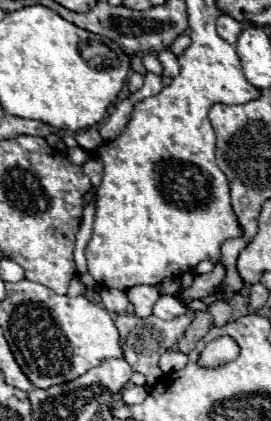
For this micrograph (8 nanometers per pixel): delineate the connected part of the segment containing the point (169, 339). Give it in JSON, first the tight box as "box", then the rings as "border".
{"box":[115,313,193,387],"border":[[[129,313],[115,317],[115,325],[119,329],[119,343],[121,343],[121,349],[123,349],[123,359],[131,365],[133,371],[139,371],[147,377],[147,387],[153,387],[163,377],[163,371],[159,367],[159,357],[165,351],[177,347],[177,341],[183,337],[191,319],[193,319],[193,313],[181,315],[179,319],[171,319],[171,321],[157,319],[155,315],[141,319],[141,317],[129,315]]]}

